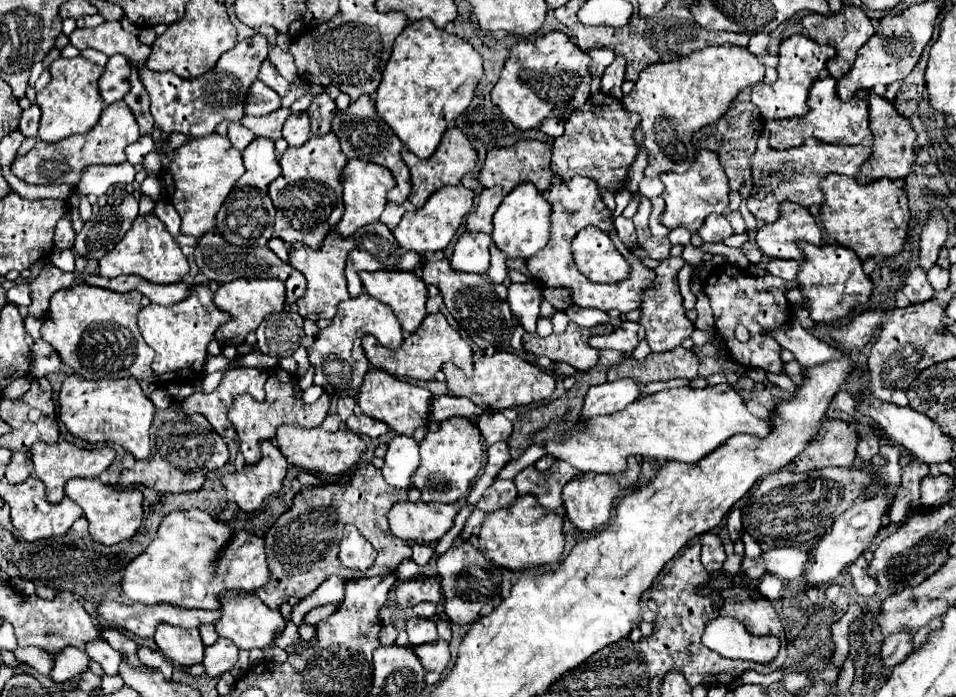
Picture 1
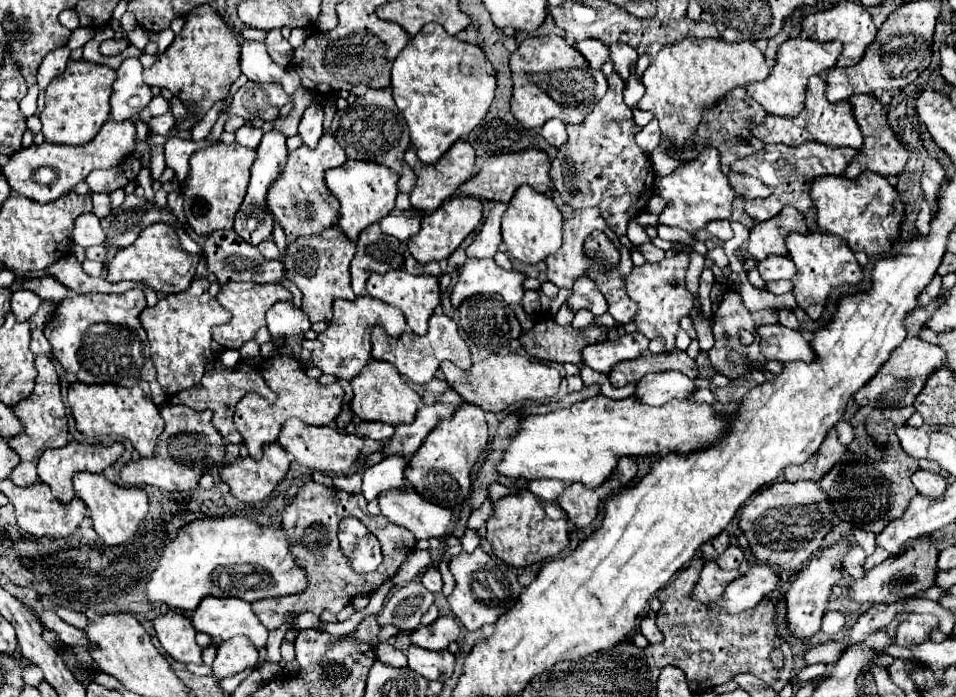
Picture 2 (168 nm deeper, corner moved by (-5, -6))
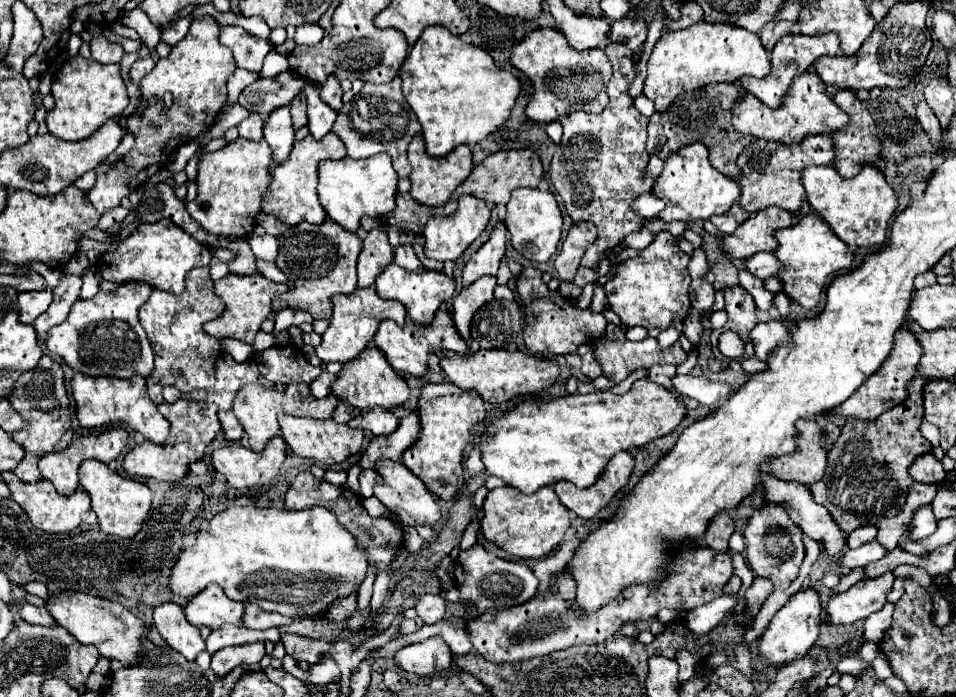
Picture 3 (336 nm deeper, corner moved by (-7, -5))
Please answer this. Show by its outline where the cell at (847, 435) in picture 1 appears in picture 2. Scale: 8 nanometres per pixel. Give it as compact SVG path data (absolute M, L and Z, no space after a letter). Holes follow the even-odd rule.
M832 427L822 441L822 447L802 465L790 465L784 469L784 479L790 483L796 481L820 481L830 467L846 455L844 445L838 441L838 431Z

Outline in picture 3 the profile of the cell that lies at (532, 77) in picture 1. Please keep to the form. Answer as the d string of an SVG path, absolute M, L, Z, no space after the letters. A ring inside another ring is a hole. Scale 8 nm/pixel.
M540 28L540 30L534 30L534 32L530 32L530 34L524 36L524 40L512 50L510 62L518 70L522 70L530 78L530 82L532 82L534 94L530 96L530 102L528 102L528 106L526 106L524 112L534 122L554 122L560 116L572 114L572 112L578 112L578 110L588 112L588 114L600 114L608 106L606 86L608 86L608 82L612 78L612 64L606 58L604 50L600 50L600 48L578 52L578 50L574 50L568 44L568 40L564 38L562 32L558 32L554 28Z

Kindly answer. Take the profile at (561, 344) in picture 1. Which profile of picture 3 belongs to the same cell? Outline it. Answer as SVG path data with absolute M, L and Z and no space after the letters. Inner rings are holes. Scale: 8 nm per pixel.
M524 268L516 280L516 290L522 298L524 308L524 342L532 354L542 356L562 356L562 354L576 354L580 344L590 342L592 338L602 338L606 332L606 318L602 314L592 314L590 310L580 310L574 306L572 300L562 298L560 294L548 290L542 282L542 272L536 268Z

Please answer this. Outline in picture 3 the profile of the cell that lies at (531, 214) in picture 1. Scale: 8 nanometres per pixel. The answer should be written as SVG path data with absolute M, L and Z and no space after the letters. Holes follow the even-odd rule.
M516 188L506 208L506 228L514 250L532 262L550 260L562 238L562 214L554 194L538 188Z

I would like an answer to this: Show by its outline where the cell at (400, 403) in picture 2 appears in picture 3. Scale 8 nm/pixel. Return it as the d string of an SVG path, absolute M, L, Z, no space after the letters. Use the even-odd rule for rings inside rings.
M368 346L354 362L348 362L342 366L338 380L332 386L332 392L346 404L354 406L356 410L370 410L370 408L384 408L392 410L396 406L402 406L408 396L410 388L402 376L398 376L392 366L388 366L388 360L376 346Z

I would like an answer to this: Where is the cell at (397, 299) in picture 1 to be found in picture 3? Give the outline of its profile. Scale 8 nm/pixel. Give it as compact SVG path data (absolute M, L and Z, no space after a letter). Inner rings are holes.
M392 264L388 266L374 282L376 292L380 298L384 300L398 300L406 306L406 312L410 316L412 322L420 322L420 324L428 324L434 318L434 312L440 308L440 304L448 298L452 298L454 294L454 278L446 276L444 272L422 272L422 274L414 274L408 270L402 270L400 266Z

